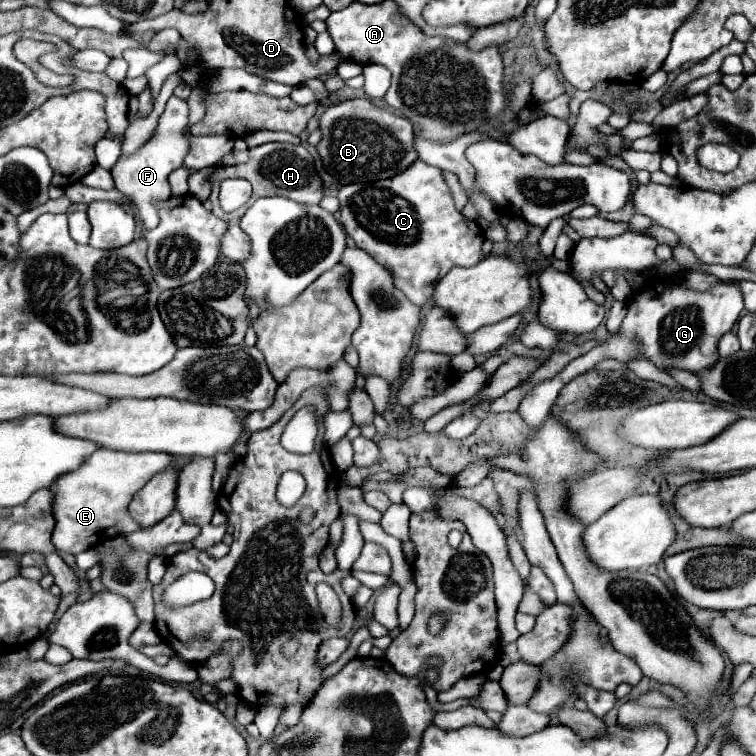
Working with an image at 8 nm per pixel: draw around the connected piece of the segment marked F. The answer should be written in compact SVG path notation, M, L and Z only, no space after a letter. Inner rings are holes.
M172 95L166 103L164 113L160 115L154 137L148 143L144 143L134 155L120 157L118 163L112 167L116 189L132 199L132 203L138 207L138 217L144 221L144 227L148 229L154 229L158 225L158 213L152 201L168 199L172 195L168 175L174 169L182 167L182 161L188 153L188 139L184 137L184 127L188 127L188 105L186 101Z

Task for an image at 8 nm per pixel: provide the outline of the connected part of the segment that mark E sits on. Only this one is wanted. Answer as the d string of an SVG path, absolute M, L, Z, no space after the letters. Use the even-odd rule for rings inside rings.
M112 449L96 451L76 473L68 473L60 477L60 481L52 483L54 493L54 517L56 527L52 533L52 543L56 551L62 553L80 553L88 547L96 545L100 533L106 529L114 529L116 533L128 535L140 529L128 515L128 503L132 501L134 493L142 489L152 475L162 473L166 469L182 469L190 463L188 457L168 455L168 453L124 453Z

